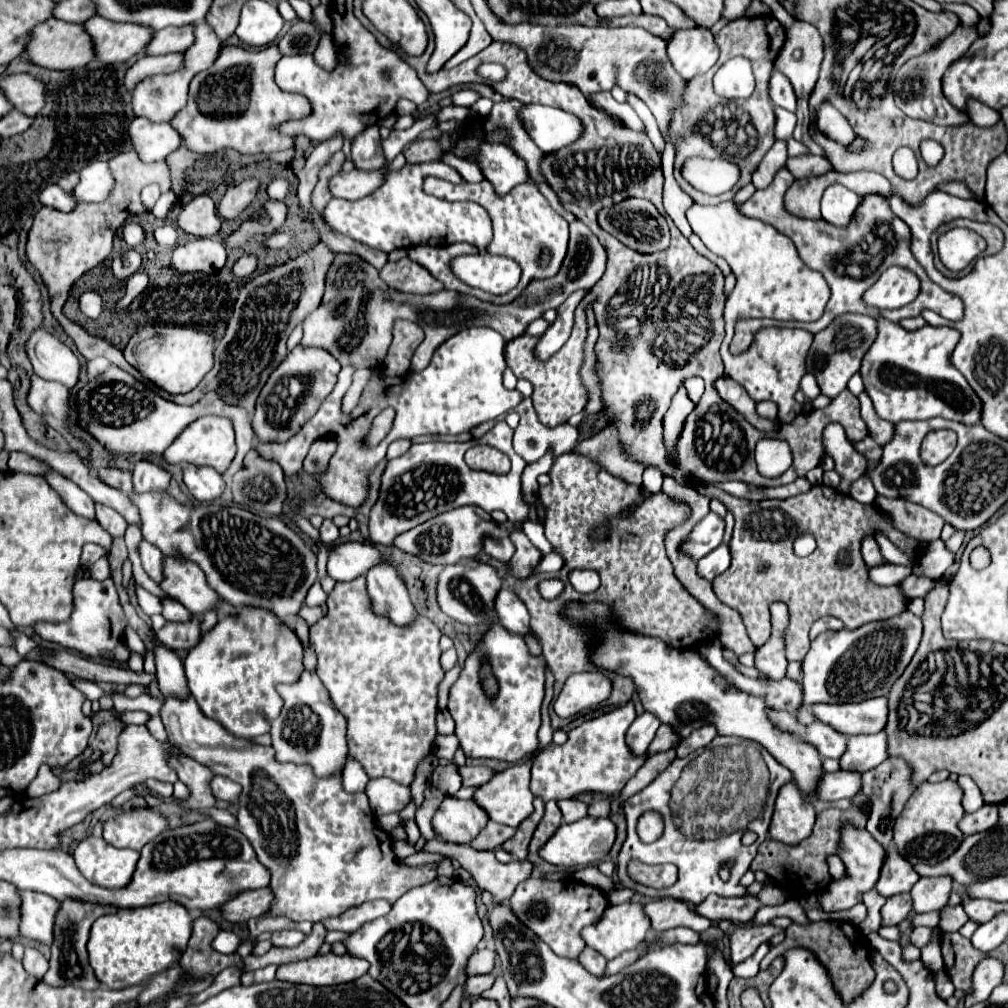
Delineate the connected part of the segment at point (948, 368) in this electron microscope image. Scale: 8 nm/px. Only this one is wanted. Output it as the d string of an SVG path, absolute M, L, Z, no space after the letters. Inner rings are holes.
M882 316L876 318L878 336L862 358L860 374L864 388L880 418L898 420L928 420L934 416L978 424L982 418L982 402L970 388L966 378L950 364L950 356L960 340L960 332L948 326L924 326L906 330Z

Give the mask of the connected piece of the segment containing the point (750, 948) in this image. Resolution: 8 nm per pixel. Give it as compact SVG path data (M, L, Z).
M727 920L720 921L719 927L730 938L730 960L732 960L732 964L744 962L746 958L750 958L756 952L756 948L762 942L766 942L772 936L776 936L778 932L782 932L780 928L774 928L774 926L746 928L740 922L729 922Z

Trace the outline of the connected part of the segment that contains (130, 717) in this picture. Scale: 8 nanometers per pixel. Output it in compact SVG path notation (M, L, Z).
M116 712L120 720L126 720L128 724L146 724L150 716L146 712Z

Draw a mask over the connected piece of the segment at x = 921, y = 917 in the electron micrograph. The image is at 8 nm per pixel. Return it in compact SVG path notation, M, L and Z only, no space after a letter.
M941 910L916 914L912 918L912 926L928 926L934 928L938 926Z

